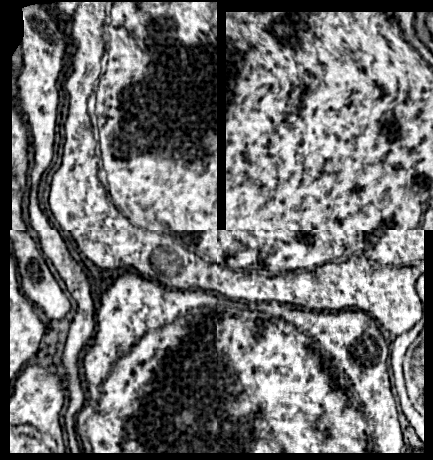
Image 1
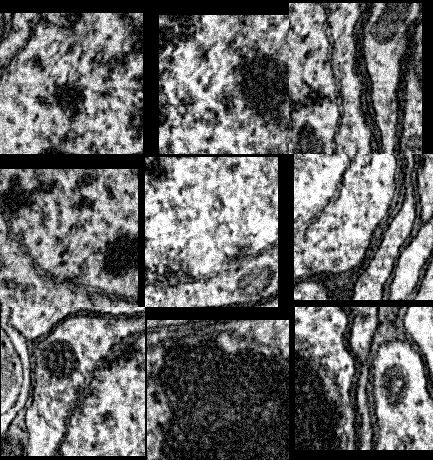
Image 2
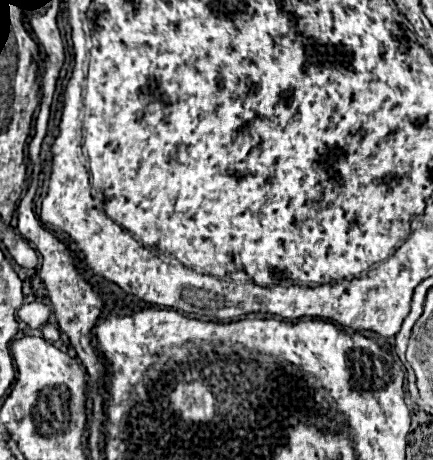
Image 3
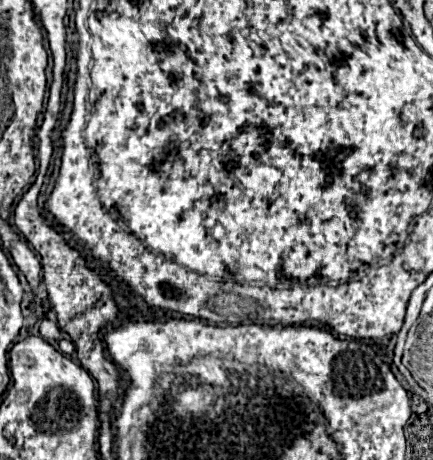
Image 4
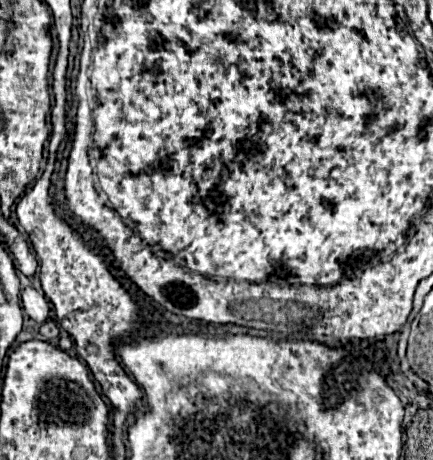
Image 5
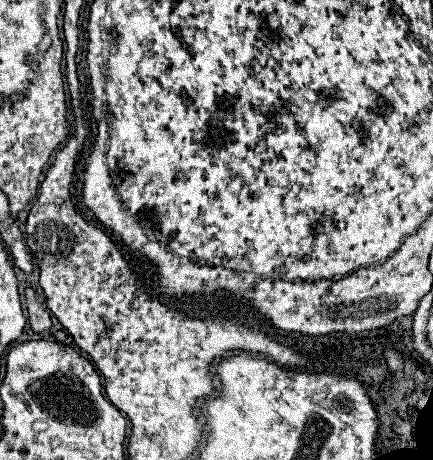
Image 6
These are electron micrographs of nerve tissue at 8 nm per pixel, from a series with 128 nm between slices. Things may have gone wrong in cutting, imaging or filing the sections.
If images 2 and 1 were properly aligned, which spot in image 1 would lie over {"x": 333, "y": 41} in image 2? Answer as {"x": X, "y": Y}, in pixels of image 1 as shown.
{"x": 99, "y": 41}

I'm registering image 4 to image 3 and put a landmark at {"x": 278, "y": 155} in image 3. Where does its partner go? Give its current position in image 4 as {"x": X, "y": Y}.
{"x": 278, "y": 155}

